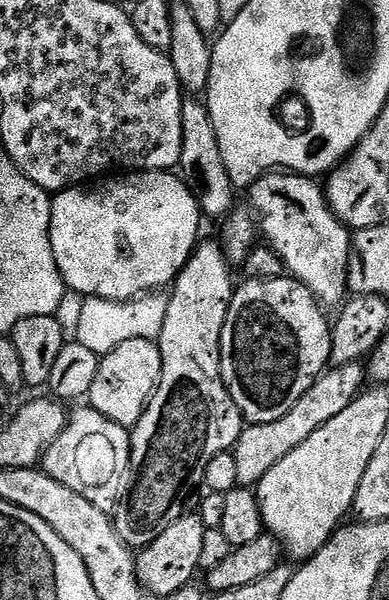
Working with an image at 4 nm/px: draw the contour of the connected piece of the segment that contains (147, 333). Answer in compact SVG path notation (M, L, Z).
M148 293L137 299L97 299L87 297L82 300L83 308L79 311L79 320L75 323L74 338L85 349L93 349L100 357L108 355L124 341L138 339L158 340L161 325L165 325L165 309L168 296L163 293Z

